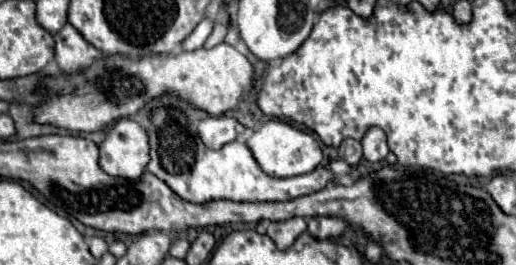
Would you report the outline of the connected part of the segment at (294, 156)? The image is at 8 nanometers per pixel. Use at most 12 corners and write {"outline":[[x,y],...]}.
{"outline":[[269,120],[247,146],[269,176],[307,174],[323,160],[309,132]]}

